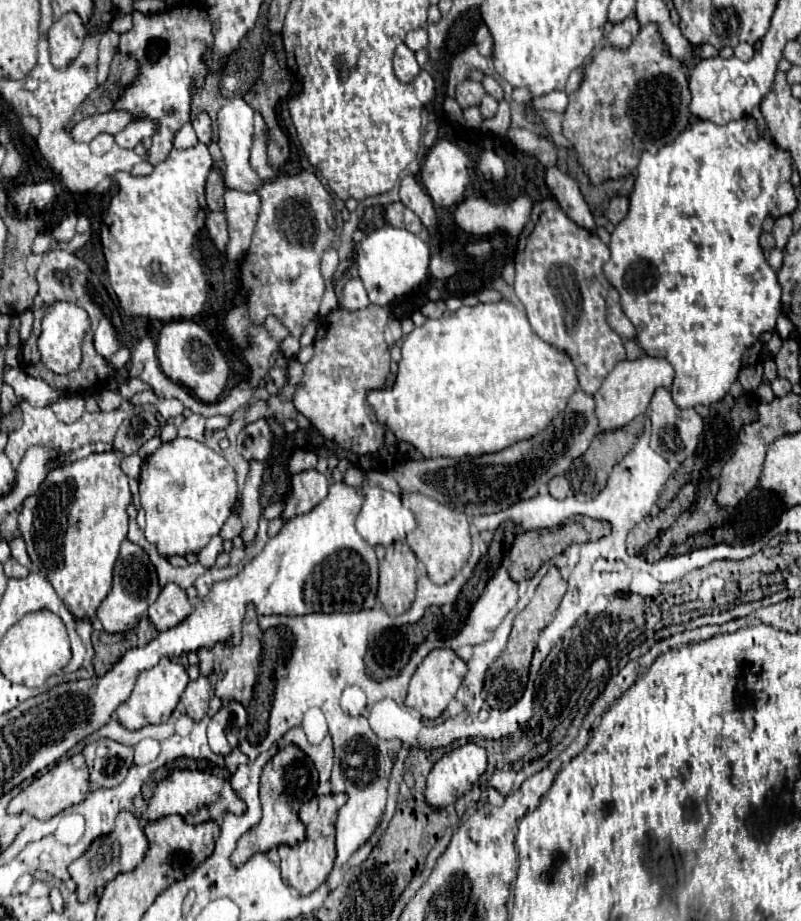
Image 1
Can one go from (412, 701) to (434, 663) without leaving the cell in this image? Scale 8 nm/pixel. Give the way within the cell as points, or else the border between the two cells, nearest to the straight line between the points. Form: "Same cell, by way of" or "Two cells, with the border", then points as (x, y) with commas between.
Same cell, by way of (415, 687)

